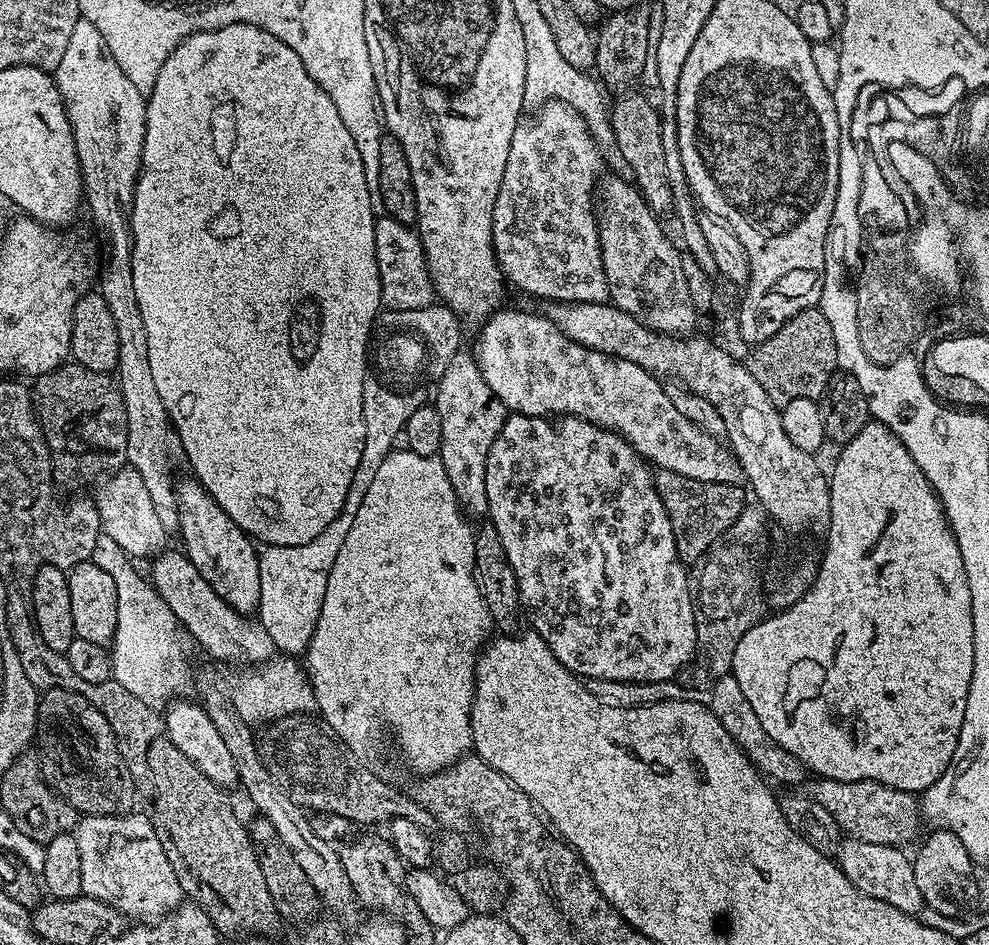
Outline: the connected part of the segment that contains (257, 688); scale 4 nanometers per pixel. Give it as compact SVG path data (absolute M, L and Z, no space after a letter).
M281 655L249 672L252 673L244 680L244 692L236 692L232 697L238 714L248 725L264 726L283 716L293 716L295 712L311 713L315 709L314 690L299 659Z

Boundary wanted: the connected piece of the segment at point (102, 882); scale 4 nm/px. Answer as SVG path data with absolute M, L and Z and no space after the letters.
M125 814L123 816L84 816L74 829L78 851L82 857L82 893L106 902L119 910L125 918L140 915L144 922L155 922L165 914L176 911L182 903L180 883L154 834L154 826L147 815Z

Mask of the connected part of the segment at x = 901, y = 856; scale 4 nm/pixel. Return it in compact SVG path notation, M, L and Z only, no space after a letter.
M845 839L838 849L838 863L840 869L850 878L855 888L870 898L876 898L878 902L886 902L898 910L909 914L919 913L925 903L922 894L919 893L915 882L915 866L910 856L899 847L890 845L872 845L870 842Z

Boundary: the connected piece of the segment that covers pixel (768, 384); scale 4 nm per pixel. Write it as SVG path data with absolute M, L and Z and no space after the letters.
M819 307L807 308L790 318L766 342L755 345L746 357L750 374L758 378L758 386L770 394L770 402L782 409L794 398L810 398L819 401L824 395L830 378L838 371L838 350L834 342L834 330Z

